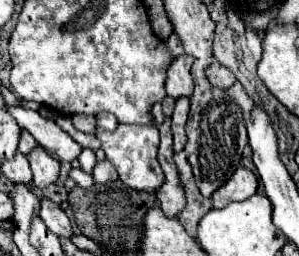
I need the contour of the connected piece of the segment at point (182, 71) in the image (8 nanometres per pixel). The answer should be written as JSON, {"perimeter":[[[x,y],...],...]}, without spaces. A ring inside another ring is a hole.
{"perimeter":[[[182,55],[168,67],[168,79],[166,79],[166,95],[172,99],[178,97],[190,97],[192,95],[192,77],[190,77],[192,57]]]}

